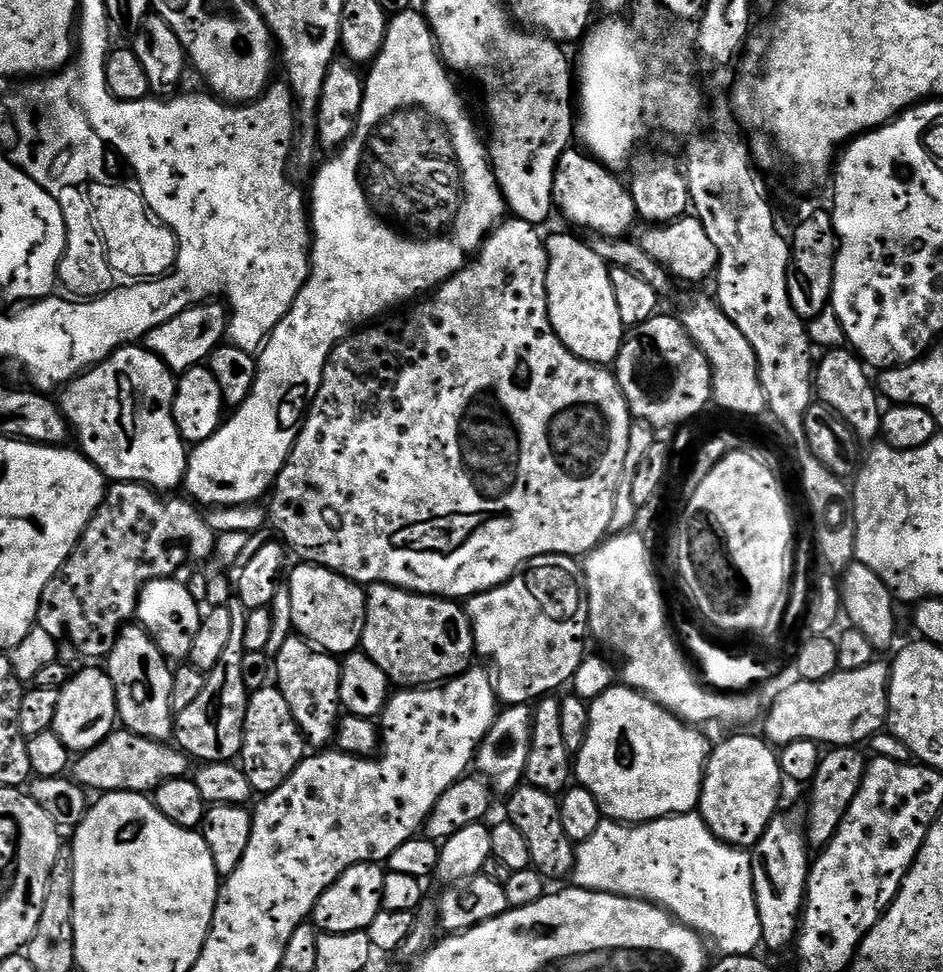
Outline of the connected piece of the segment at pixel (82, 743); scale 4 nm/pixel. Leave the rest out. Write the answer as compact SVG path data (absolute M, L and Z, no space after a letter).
M84 668L77 671L68 685L60 689L58 715L54 717L52 731L66 742L69 753L88 752L98 746L117 727L116 691L107 671L100 668Z

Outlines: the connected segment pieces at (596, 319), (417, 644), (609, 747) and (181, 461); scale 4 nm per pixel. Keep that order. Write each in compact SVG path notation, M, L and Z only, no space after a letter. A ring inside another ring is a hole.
M548 236L548 273L546 274L546 294L548 295L548 313L550 322L558 334L558 338L578 358L591 364L601 366L615 365L620 347L626 339L626 329L622 322L622 314L618 314L618 298L614 298L612 273L610 266L590 250L590 246L576 236Z
M392 584L367 589L366 622L360 648L401 689L439 686L473 667L474 634L468 613L457 601L424 596Z
M627 686L607 688L598 699L591 701L586 742L582 746L582 750L575 753L574 756L575 783L581 788L590 790L590 794L594 794L594 798L600 807L601 817L618 820L622 824L645 824L648 820L657 820L663 816L681 816L683 812L693 811L700 803L700 788L704 785L704 767L708 765L708 753L710 751L710 743L708 744L707 738L700 732L703 731L699 727L684 723L680 717L675 716L668 709L663 708L661 704L634 688Z
M125 346L117 348L103 364L81 372L64 385L58 396L60 409L74 429L75 439L76 436L80 439L79 447L84 455L94 466L98 466L98 470L109 481L147 484L150 488L168 494L171 488L183 482L187 472L189 475L190 452L174 422L176 381L174 373L147 347Z

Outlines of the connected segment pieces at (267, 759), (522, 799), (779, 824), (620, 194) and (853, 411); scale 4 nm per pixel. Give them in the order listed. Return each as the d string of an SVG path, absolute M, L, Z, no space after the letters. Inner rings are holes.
M273 686L251 693L246 706L244 745L238 757L246 778L250 778L253 793L267 794L278 790L290 774L304 761L306 741L286 698Z
M527 782L521 783L507 797L508 812L506 818L526 838L530 846L532 867L543 874L545 881L560 880L571 877L572 867L576 861L576 845L573 844L570 834L562 827L562 810L559 799L546 790L538 790Z
M792 808L789 812L777 811L776 817L766 826L762 838L752 845L752 873L754 874L754 898L758 902L758 918L762 921L762 944L772 952L784 952L793 947L800 935L800 922L804 914L804 899L808 893L808 869L810 845L806 835L806 816L803 811Z
M569 147L558 158L554 174L554 194L552 203L572 224L585 228L585 233L605 236L611 240L623 240L631 237L632 227L638 224L632 189L619 180L613 169L601 164L595 156L579 147ZM580 151L580 152L579 152Z
M847 347L833 348L825 351L821 356L824 357L821 360L819 357L818 363L814 368L814 392L818 397L819 403L828 404L833 408L852 427L852 431L856 433L861 441L867 442L867 440L872 439L872 441L875 441L881 435L884 427L885 409L883 407L880 408L882 397L873 377L872 380L868 377L869 369L866 367L865 361L861 360L855 351L849 350Z

